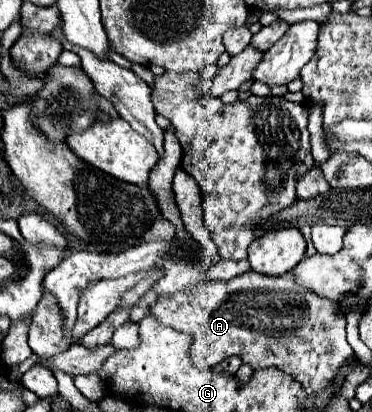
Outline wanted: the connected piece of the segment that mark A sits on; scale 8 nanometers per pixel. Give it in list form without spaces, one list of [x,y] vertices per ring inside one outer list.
[[[250,270],[232,280],[210,280],[204,284],[204,288],[200,288],[200,292],[196,292],[196,300],[188,300],[188,296],[172,296],[172,300],[158,298],[150,308],[150,314],[162,324],[194,336],[192,362],[198,364],[198,368],[214,368],[228,356],[240,356],[254,370],[268,366],[280,368],[298,380],[308,394],[326,390],[340,364],[354,354],[346,340],[346,320],[336,316],[336,302],[320,300],[320,296],[312,296],[312,292],[306,288],[296,288],[296,284],[292,284],[292,274],[260,276],[258,272]]]

